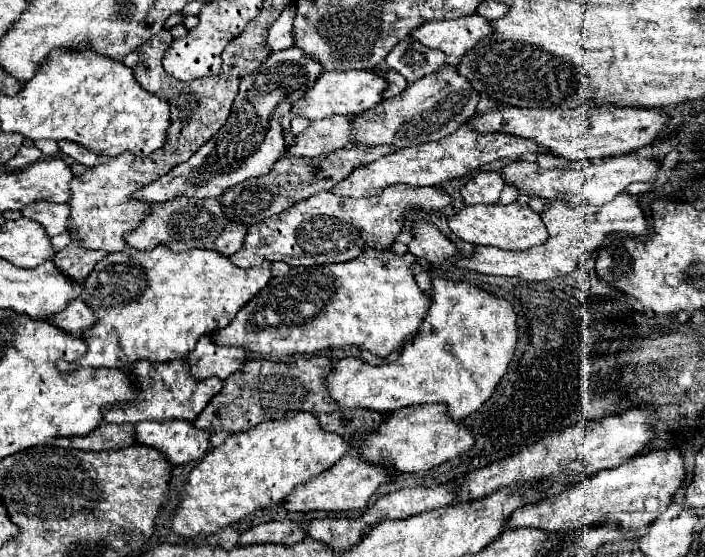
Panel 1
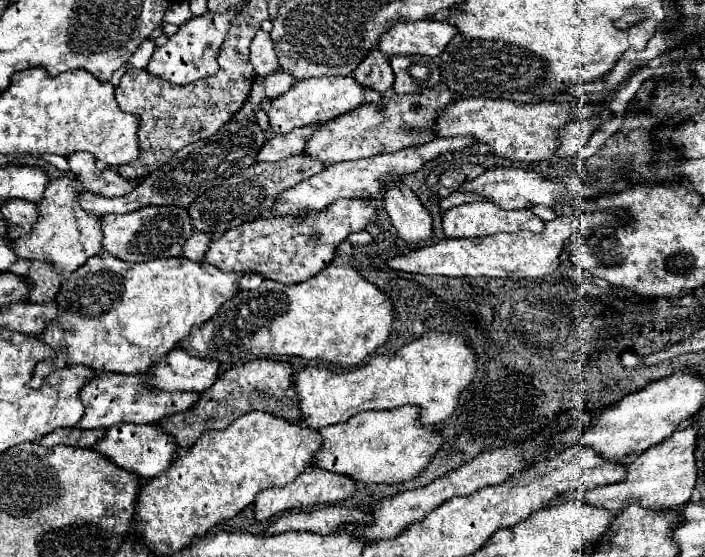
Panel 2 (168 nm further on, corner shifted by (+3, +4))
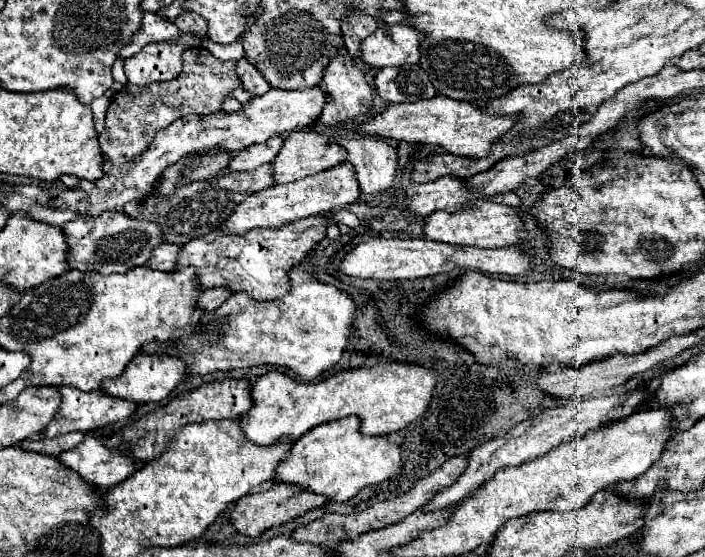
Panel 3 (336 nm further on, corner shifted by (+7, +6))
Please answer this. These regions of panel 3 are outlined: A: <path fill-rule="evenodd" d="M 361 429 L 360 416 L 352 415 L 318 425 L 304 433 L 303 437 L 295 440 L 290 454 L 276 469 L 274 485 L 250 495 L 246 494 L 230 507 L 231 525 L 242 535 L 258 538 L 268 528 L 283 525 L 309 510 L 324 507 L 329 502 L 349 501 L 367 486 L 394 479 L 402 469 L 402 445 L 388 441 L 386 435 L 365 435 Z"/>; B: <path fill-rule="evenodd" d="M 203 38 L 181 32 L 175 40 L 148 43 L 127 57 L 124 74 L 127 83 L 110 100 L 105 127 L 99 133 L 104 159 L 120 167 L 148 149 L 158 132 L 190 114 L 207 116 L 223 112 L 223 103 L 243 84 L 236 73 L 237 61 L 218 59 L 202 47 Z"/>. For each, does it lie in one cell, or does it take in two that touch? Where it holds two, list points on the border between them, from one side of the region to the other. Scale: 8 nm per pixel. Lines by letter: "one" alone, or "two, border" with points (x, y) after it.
A: two, border (275, 482), (299, 484), (304, 488), (310, 488), (324, 495), (329, 501)
B: two, border (201, 47), (189, 48), (183, 54), (182, 69), (170, 80), (140, 85), (128, 82)

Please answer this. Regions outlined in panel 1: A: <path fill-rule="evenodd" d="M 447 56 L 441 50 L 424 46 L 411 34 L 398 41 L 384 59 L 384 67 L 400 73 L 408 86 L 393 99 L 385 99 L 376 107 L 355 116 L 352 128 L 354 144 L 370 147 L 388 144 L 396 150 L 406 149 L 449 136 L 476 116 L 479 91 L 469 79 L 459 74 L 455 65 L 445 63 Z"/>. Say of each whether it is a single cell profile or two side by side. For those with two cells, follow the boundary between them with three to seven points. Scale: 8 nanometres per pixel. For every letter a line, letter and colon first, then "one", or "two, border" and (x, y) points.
A: two, border (444, 62), (432, 73), (425, 74), (408, 83)

